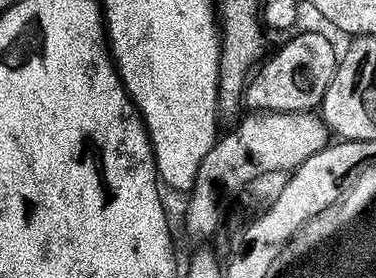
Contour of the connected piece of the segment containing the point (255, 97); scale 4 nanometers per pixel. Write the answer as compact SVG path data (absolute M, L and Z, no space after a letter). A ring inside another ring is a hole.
M303 32L285 43L271 58L266 57L250 77L243 95L253 110L301 111L316 109L337 70L338 51L321 32Z

